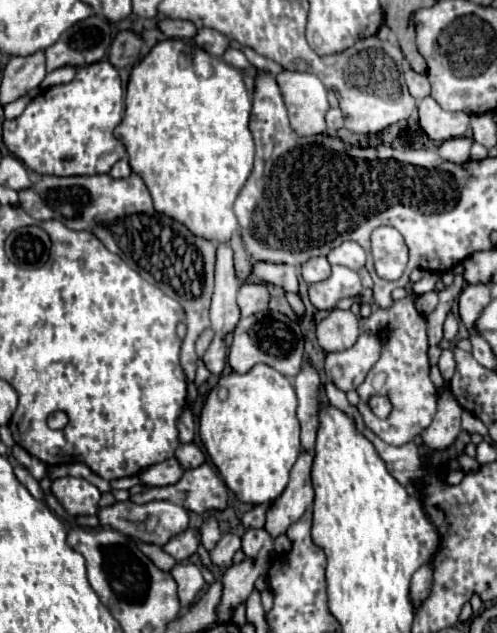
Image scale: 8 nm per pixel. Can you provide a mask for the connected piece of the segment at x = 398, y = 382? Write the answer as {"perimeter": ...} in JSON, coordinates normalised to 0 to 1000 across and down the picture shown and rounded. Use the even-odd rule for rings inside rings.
{"perimeter":[[[823,457],[819,469],[807,476],[795,476],[787,485],[771,488],[751,482],[751,491],[742,501],[722,501],[726,523],[738,526],[763,526],[771,529],[771,555],[763,570],[746,580],[726,611],[718,611],[722,621],[722,652],[734,665],[734,671],[767,690],[783,703],[815,703],[835,687],[843,687],[855,675],[863,675],[875,649],[879,649],[879,615],[863,596],[863,536],[859,536],[859,504],[839,488],[839,466]],[[767,592],[767,596],[763,596]],[[746,624],[775,624],[783,627],[791,649],[787,656],[767,665],[746,652],[738,643],[738,630]]]}

